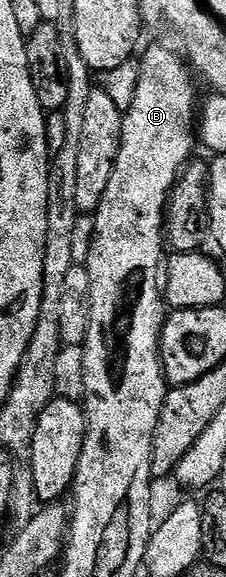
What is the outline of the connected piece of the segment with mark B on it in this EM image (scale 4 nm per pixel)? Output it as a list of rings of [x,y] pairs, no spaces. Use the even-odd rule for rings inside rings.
[[[150,48],[146,53],[143,51],[141,53],[142,60],[140,59],[140,63],[138,64],[138,85],[136,86],[136,94],[132,98],[132,102],[130,103],[130,107],[125,109],[123,118],[122,118],[122,141],[118,145],[118,157],[116,158],[116,162],[114,163],[114,169],[112,170],[112,178],[108,178],[108,190],[104,190],[104,198],[100,198],[100,206],[98,207],[97,212],[93,213],[92,220],[94,220],[94,237],[90,240],[90,257],[87,260],[84,260],[84,266],[87,270],[90,271],[90,296],[106,296],[106,292],[110,292],[110,296],[114,296],[114,292],[122,292],[122,288],[118,288],[118,284],[122,284],[122,280],[128,280],[132,276],[139,275],[141,273],[141,269],[144,266],[148,266],[150,268],[161,267],[164,262],[164,256],[162,260],[162,246],[164,248],[164,213],[167,211],[167,201],[170,198],[171,192],[174,189],[175,184],[178,183],[180,170],[186,167],[188,161],[191,159],[192,153],[190,151],[193,150],[194,144],[196,148],[196,140],[194,140],[190,135],[195,135],[196,132],[196,104],[194,108],[194,80],[195,77],[192,75],[191,69],[188,67],[187,61],[183,59],[181,55],[178,56],[173,52],[170,48]]]

